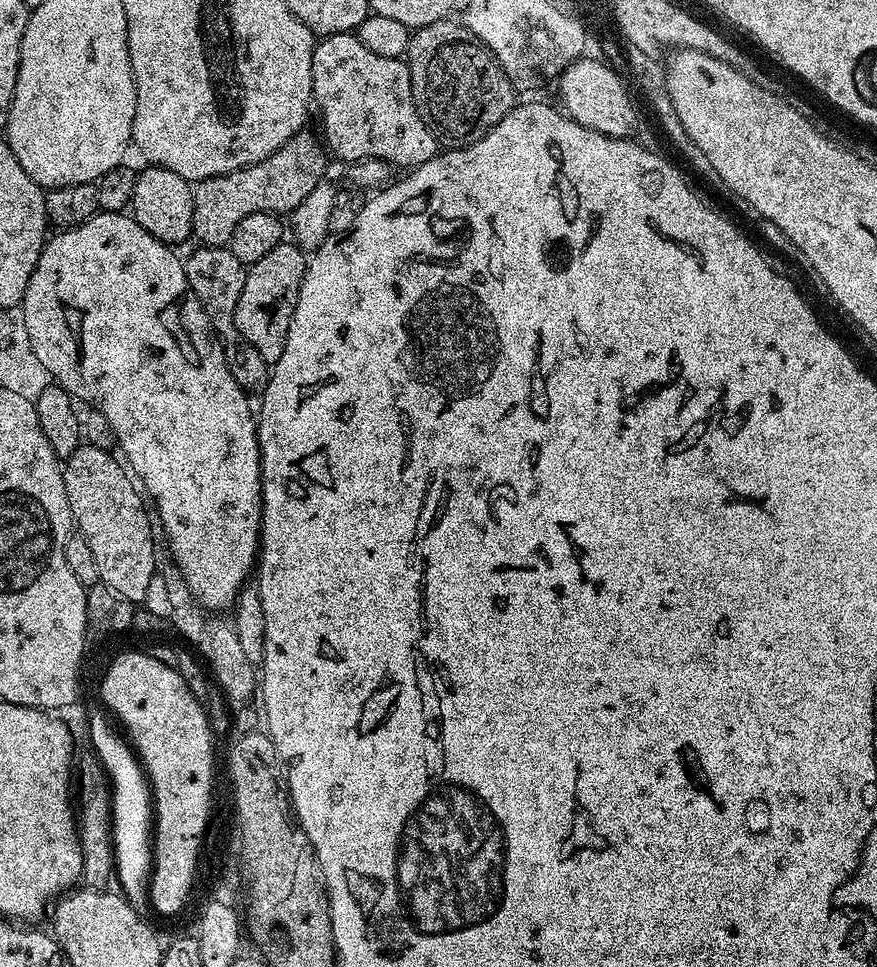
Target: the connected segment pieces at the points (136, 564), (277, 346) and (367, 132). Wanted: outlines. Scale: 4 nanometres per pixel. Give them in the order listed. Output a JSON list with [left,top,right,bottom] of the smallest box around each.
[[62,443,158,606],[234,242,307,361],[312,32,438,170]]

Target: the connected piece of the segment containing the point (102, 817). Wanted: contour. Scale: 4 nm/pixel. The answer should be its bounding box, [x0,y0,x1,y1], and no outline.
[78,755,117,890]

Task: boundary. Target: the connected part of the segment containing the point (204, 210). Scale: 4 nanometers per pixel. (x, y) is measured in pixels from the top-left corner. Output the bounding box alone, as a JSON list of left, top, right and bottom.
[192,130,326,248]

